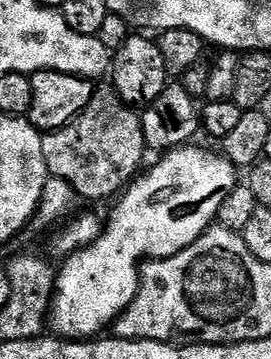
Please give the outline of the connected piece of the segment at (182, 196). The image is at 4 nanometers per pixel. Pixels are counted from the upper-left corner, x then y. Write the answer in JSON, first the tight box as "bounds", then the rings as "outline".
{"bounds":[51,145,239,341],"outline":[[[186,145],[164,152],[158,158],[161,160],[149,172],[146,170],[140,177],[134,178],[116,200],[117,208],[110,213],[109,223],[107,219],[100,237],[91,245],[73,252],[62,262],[65,264],[60,264],[51,308],[51,327],[57,330],[54,332],[58,336],[69,341],[89,341],[100,336],[104,327],[105,330],[112,328],[113,322],[129,308],[131,301],[135,301],[141,284],[141,269],[146,260],[166,259],[179,253],[214,226],[219,205],[223,205],[231,189],[239,186],[239,171],[220,154],[212,155],[197,146]]]}

